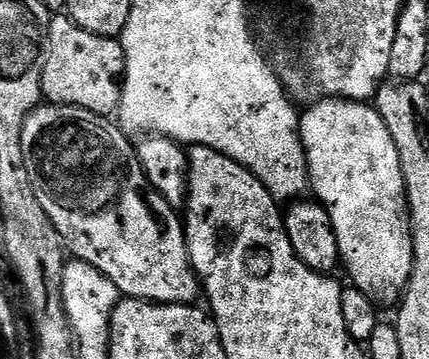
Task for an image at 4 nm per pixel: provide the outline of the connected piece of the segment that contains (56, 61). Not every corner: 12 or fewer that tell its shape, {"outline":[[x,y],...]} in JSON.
{"outline":[[51,17],[47,103],[113,115],[126,57],[118,38]]}

